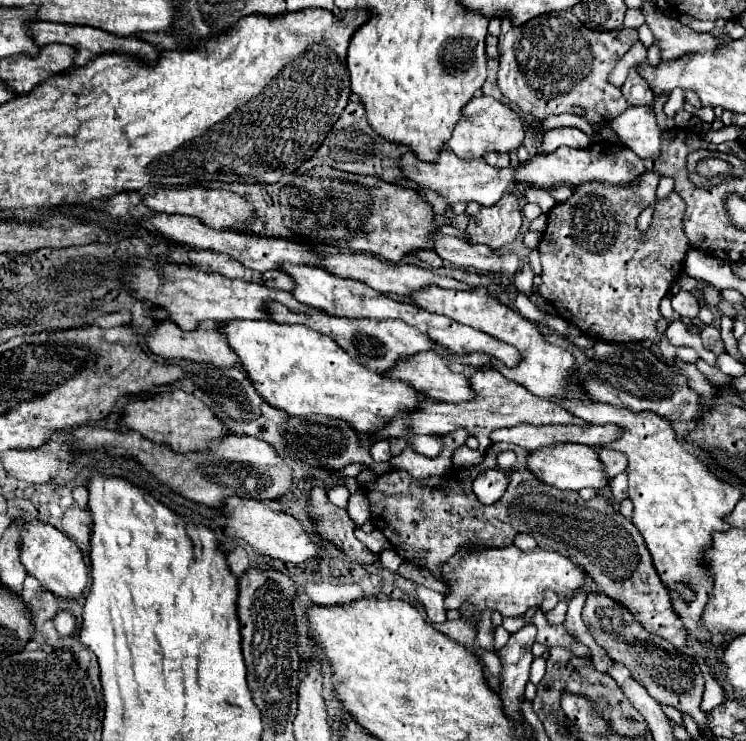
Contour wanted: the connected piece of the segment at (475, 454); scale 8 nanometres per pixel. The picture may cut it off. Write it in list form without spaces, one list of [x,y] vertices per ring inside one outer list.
[[[466,444],[460,446],[460,448],[456,448],[454,454],[452,454],[452,462],[454,462],[456,468],[476,466],[476,464],[482,462],[482,458],[484,458],[484,456],[480,454],[480,450],[470,450]]]

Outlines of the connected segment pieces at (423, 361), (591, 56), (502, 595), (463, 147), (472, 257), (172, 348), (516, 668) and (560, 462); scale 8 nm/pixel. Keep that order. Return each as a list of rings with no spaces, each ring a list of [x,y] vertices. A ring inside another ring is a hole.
[[[434,350],[422,352],[418,358],[410,358],[410,362],[400,362],[388,376],[410,382],[420,394],[442,402],[468,402],[476,398],[476,392],[468,384],[468,376],[452,372],[450,358],[444,358]]]
[[[564,10],[536,16],[522,26],[514,26],[512,20],[504,16],[502,34],[498,38],[498,88],[534,120],[542,122],[548,116],[582,108],[582,118],[586,122],[606,126],[628,108],[622,90],[610,84],[608,76],[616,62],[638,42],[638,30],[622,28],[614,32],[594,32],[570,10]]]
[[[516,546],[490,548],[480,550],[478,554],[460,554],[450,560],[450,566],[444,570],[444,580],[450,586],[444,606],[446,610],[460,610],[462,604],[470,602],[478,612],[492,608],[500,610],[502,616],[522,616],[530,608],[538,608],[542,604],[546,590],[552,590],[562,598],[570,598],[584,586],[586,578],[586,570],[560,552],[542,550],[540,546],[526,552]]]
[[[476,94],[462,110],[462,118],[454,128],[452,138],[446,142],[446,148],[458,154],[458,158],[474,160],[482,158],[486,150],[492,152],[512,152],[516,150],[524,140],[524,122],[522,118],[504,106],[502,102],[494,100],[492,96],[486,94]]]
[[[438,234],[436,254],[440,254],[444,262],[450,262],[456,268],[474,268],[508,274],[516,274],[520,268],[520,256],[516,252],[492,250],[486,244],[470,244],[468,240],[456,236]]]
[[[164,320],[150,332],[146,342],[150,350],[162,358],[184,358],[184,360],[194,360],[194,362],[210,362],[214,366],[242,366],[238,354],[230,348],[226,334],[222,334],[222,324],[216,320],[200,322],[200,328],[194,332],[184,332],[172,320]]]
[[[526,624],[522,630],[510,634],[510,640],[500,648],[502,660],[502,686],[500,696],[504,700],[504,710],[512,720],[522,720],[520,702],[524,698],[524,686],[530,678],[532,644],[536,642],[536,626]]]
[[[562,444],[556,448],[542,448],[542,450],[534,450],[528,458],[528,466],[534,470],[534,474],[538,474],[538,478],[542,478],[542,482],[562,488],[562,490],[582,490],[582,488],[594,488],[594,490],[602,490],[610,484],[610,478],[604,470],[604,464],[598,456],[598,452],[590,446],[582,446],[582,444]]]

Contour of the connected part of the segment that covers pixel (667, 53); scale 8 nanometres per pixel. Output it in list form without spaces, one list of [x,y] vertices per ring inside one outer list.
[[[646,4],[646,6],[642,6],[642,10],[646,14],[646,22],[648,22],[654,38],[660,44],[664,62],[678,60],[692,52],[720,50],[720,46],[722,46],[722,42],[716,36],[696,32],[696,30],[680,24],[674,18],[666,18],[662,14],[662,10],[656,8],[654,4]]]

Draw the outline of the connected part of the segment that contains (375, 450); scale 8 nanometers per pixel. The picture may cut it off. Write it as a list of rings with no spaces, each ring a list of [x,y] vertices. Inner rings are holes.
[[[380,440],[378,444],[374,444],[374,446],[370,448],[370,454],[372,454],[374,462],[388,462],[388,460],[392,458],[392,454],[390,454],[390,450],[388,450],[388,442],[384,442],[384,440]]]

